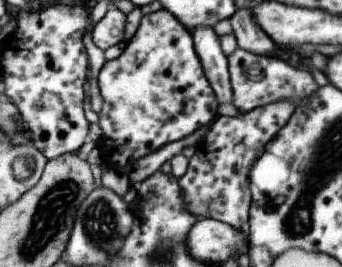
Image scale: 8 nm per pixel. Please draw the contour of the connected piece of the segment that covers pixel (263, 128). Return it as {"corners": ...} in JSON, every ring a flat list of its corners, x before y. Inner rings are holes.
{"corners":[[279,100,256,107,239,117,219,115,214,119,207,140,196,145,195,154,189,159,187,171,179,183,184,191,186,208,198,219,213,218,246,232,250,228,251,166,267,143,289,121,295,108,293,100]]}

